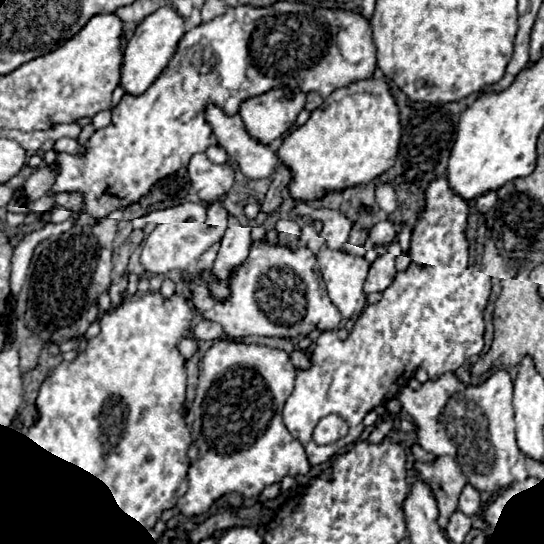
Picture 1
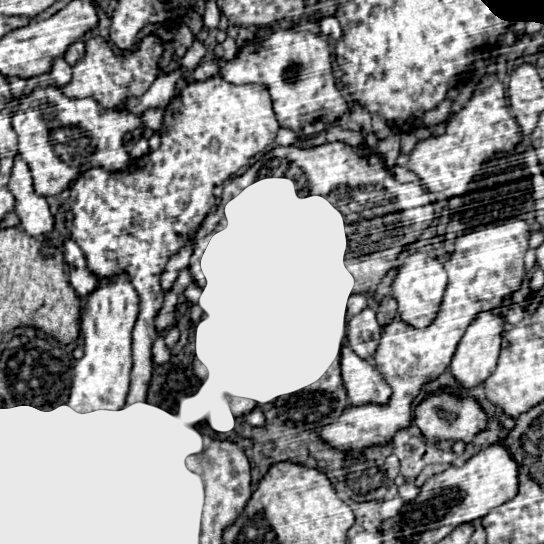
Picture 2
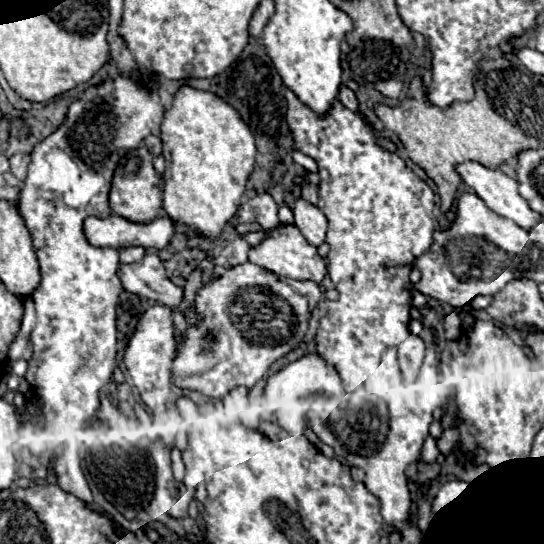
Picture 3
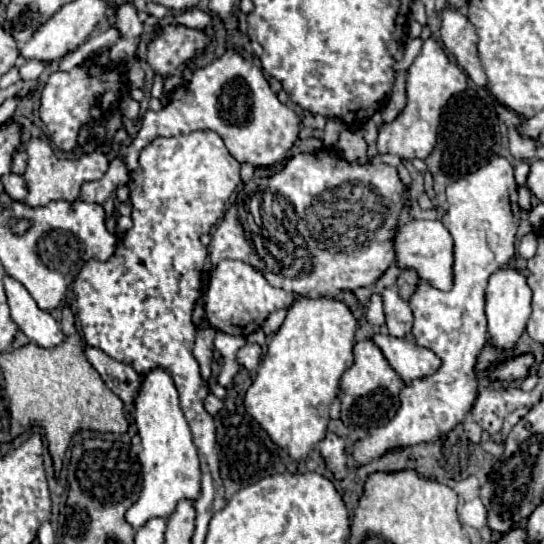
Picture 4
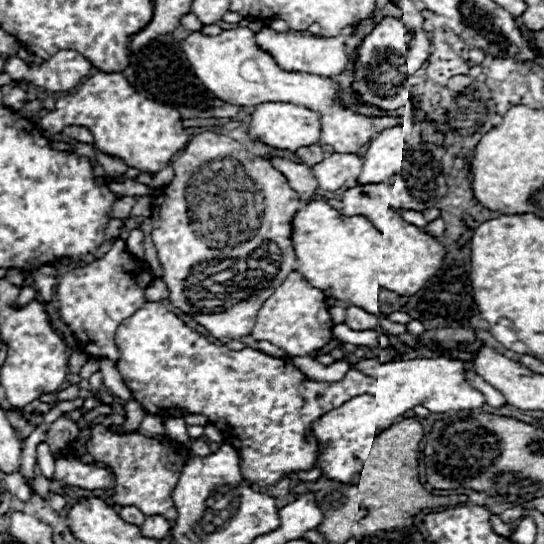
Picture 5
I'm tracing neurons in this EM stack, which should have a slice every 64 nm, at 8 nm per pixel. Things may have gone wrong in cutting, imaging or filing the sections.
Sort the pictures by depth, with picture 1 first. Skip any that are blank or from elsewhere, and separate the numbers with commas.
1, 3, 4, 2, 5

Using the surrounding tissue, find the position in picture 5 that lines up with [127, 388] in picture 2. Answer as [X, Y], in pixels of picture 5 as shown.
[446, 357]

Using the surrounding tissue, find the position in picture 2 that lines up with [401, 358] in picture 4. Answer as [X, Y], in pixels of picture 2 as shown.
[354, 372]

